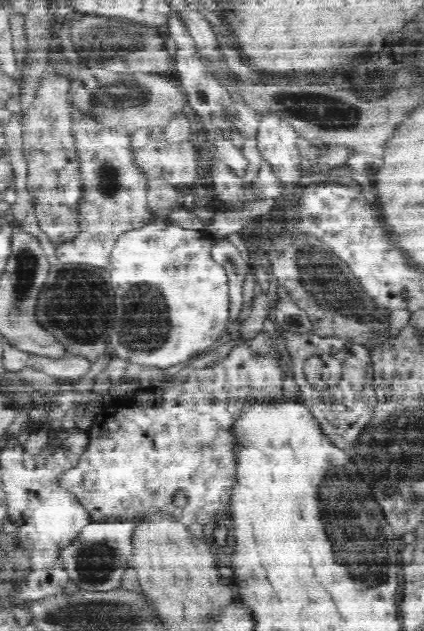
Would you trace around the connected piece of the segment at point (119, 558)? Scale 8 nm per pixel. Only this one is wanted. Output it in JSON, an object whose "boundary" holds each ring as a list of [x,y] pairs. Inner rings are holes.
{"boundary":[[[133,519],[91,520],[83,526],[68,546],[58,550],[58,560],[62,562],[71,582],[83,591],[104,592],[118,588],[133,551],[132,538],[136,526],[138,520]]]}

